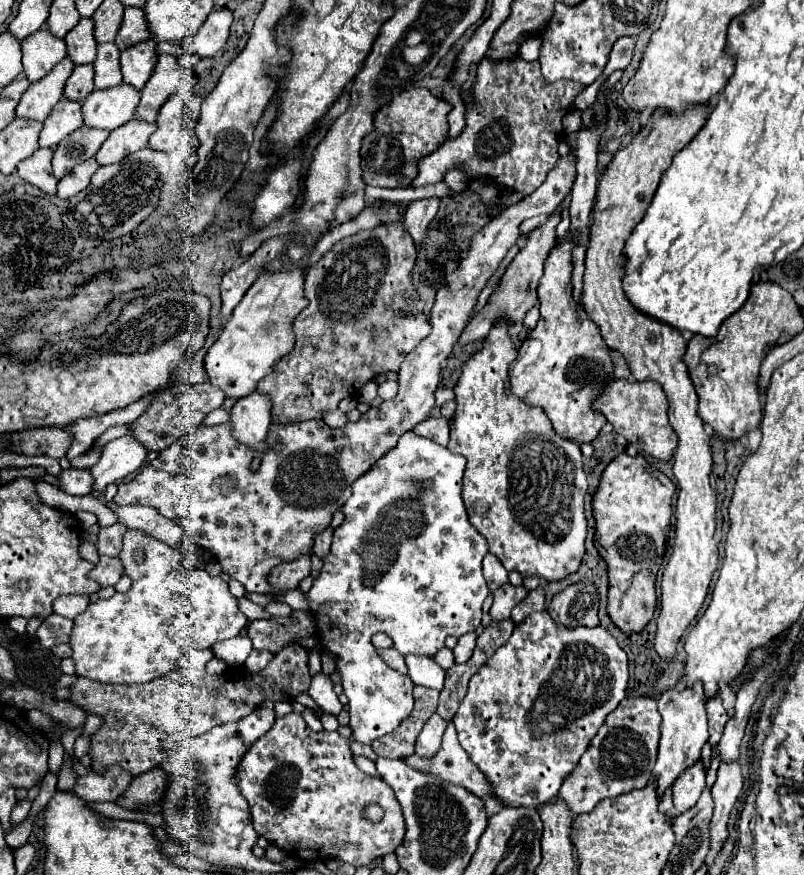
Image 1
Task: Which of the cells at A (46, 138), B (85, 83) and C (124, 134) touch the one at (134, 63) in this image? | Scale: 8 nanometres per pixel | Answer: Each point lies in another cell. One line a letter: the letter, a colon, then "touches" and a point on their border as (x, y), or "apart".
A: apart
B: apart
C: apart

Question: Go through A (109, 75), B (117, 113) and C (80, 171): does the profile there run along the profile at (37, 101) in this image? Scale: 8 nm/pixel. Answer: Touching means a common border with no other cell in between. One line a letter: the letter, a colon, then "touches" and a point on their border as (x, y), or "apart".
A: apart
B: apart
C: apart

